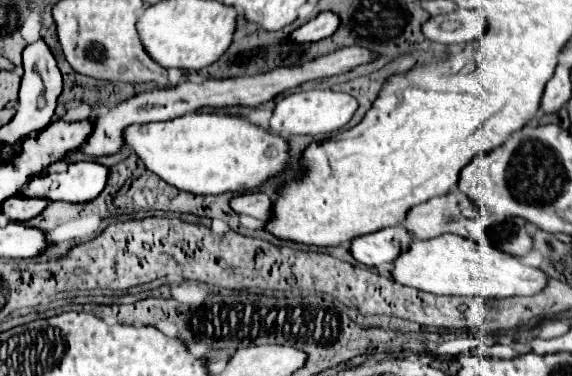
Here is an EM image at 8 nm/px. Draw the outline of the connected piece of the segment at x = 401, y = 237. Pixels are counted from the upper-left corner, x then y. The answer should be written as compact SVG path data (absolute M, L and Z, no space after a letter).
M386 227L352 241L352 255L368 267L390 267L400 253L412 243L412 235L404 227Z

